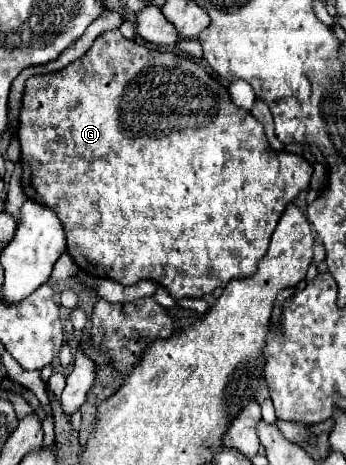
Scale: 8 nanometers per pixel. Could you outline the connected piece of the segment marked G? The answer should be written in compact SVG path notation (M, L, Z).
M119 29L103 33L99 39L95 39L93 47L81 59L69 63L61 71L39 75L33 77L33 81L27 81L17 133L21 143L23 191L29 199L33 195L37 203L45 203L55 211L57 217L61 217L67 235L67 253L73 257L77 267L85 275L109 277L121 285L135 285L141 279L151 279L169 289L171 297L175 299L203 297L207 293L213 293L213 289L225 287L229 279L253 275L259 259L267 253L277 219L281 217L287 203L291 203L299 191L309 187L313 173L311 165L303 157L273 151L267 143L263 125L251 113L245 113L245 109L237 109L229 101L225 87L209 77L201 65L173 53L149 51L147 45L125 39Z

